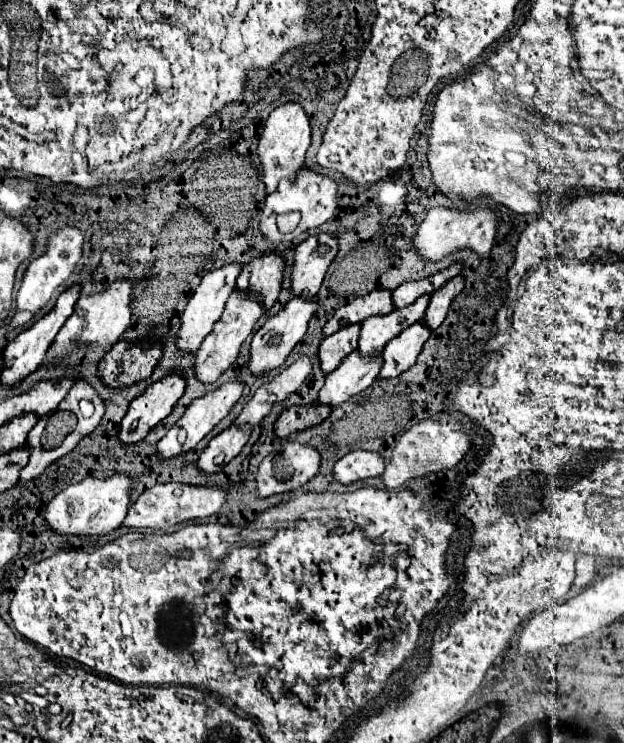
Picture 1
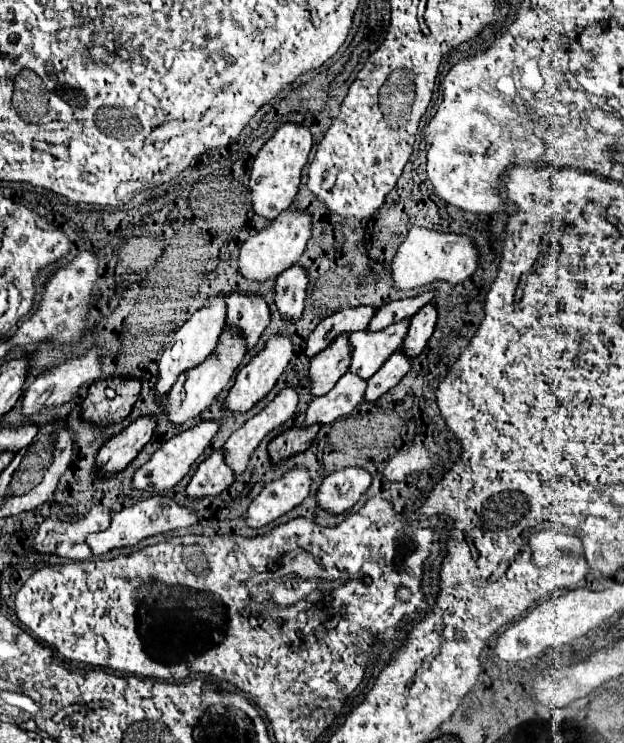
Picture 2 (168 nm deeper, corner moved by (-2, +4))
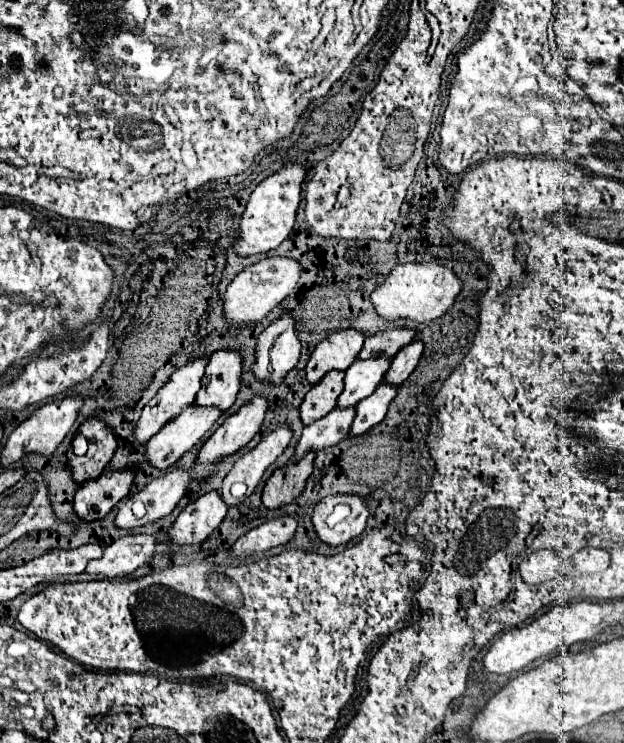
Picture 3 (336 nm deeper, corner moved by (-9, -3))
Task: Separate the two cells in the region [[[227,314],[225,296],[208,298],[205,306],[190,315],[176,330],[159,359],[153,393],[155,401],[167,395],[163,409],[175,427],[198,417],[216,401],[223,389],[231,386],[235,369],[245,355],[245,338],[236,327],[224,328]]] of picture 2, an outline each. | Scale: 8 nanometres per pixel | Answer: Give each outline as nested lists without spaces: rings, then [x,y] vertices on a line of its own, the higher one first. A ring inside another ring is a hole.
[[[213,296],[208,298],[205,306],[190,315],[190,319],[176,330],[171,342],[168,342],[161,358],[159,359],[153,393],[155,401],[168,395],[171,387],[176,383],[179,375],[190,371],[190,368],[198,367],[202,360],[207,359],[216,349],[217,342],[225,326],[227,304],[225,296]]]
[[[236,327],[224,328],[217,342],[216,349],[211,352],[211,355],[202,360],[198,367],[190,368],[190,371],[179,375],[167,395],[167,401],[162,405],[171,425],[179,427],[186,421],[198,417],[213,401],[216,401],[215,399],[223,389],[231,386],[233,373],[241,365],[245,355],[245,346],[245,338],[241,336]]]

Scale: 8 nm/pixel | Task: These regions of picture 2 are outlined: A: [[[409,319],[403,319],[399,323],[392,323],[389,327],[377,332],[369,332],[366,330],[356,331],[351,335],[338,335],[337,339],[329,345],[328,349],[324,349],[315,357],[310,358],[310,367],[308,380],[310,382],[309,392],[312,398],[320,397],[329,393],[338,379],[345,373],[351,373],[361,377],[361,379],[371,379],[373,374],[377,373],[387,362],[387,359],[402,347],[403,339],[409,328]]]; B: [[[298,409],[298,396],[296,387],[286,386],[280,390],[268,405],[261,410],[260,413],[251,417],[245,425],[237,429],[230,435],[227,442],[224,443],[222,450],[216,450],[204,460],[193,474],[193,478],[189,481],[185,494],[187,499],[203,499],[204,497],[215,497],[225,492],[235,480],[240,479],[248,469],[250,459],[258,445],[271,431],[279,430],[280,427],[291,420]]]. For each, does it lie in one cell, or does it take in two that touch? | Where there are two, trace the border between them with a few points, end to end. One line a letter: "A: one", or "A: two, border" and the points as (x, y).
A: two, border (348, 336), (348, 344), (350, 346), (348, 371)
B: two, border (222, 450), (224, 462), (236, 479)

